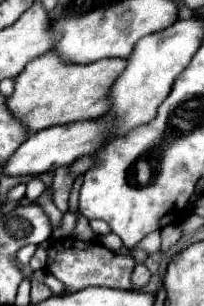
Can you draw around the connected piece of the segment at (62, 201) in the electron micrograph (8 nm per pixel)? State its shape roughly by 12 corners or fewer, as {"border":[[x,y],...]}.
{"border":[[68,168],[54,176],[52,192],[58,210],[68,210],[68,194],[74,178]]}

